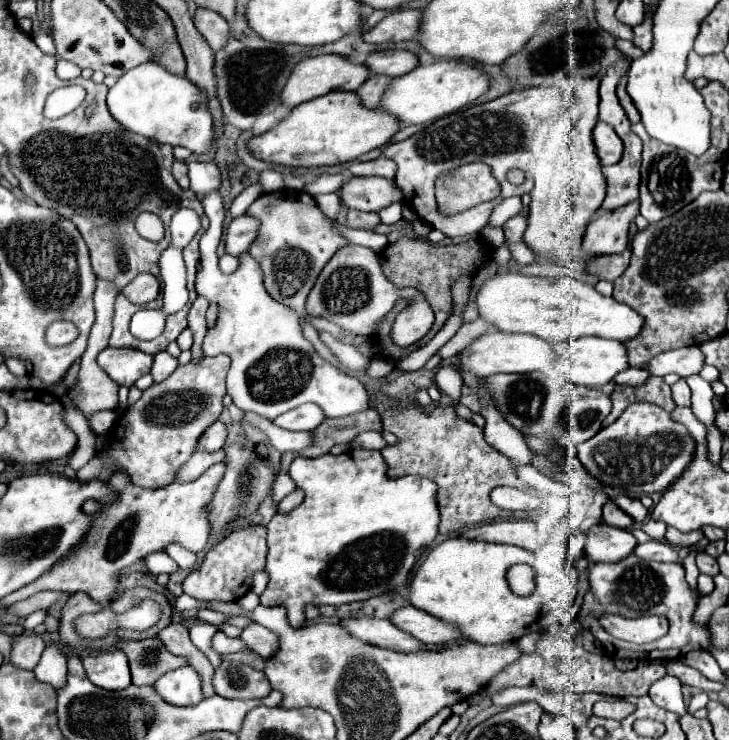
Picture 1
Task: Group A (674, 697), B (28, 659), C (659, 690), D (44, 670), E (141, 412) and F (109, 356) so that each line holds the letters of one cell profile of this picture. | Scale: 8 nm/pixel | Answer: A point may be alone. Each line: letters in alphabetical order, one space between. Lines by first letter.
A C
B
D
E
F

